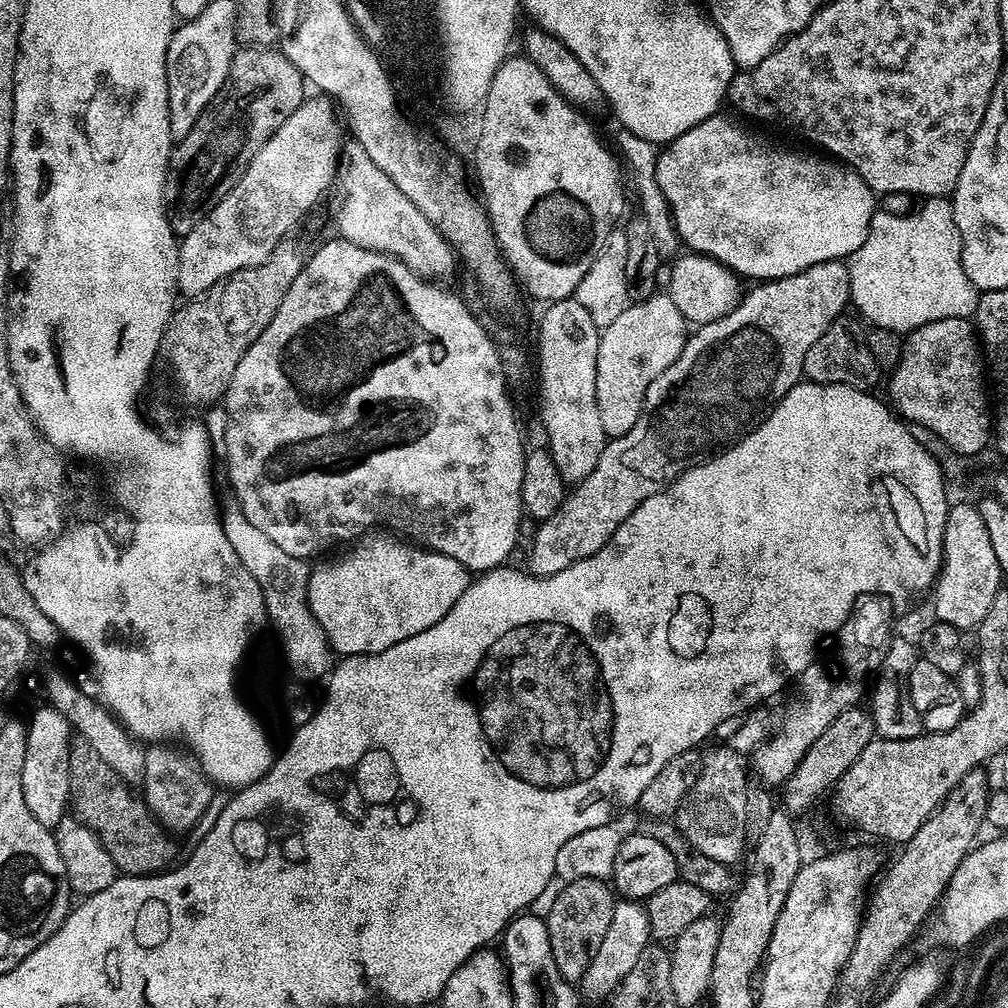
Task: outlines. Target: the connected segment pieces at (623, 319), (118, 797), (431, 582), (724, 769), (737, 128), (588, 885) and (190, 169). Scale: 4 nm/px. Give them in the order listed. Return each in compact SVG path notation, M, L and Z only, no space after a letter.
M667 294L629 303L600 333L596 401L605 437L626 434L638 422L648 387L682 354L690 335L689 321Z
M81 738L70 750L70 790L70 808L73 813L76 811L76 820L97 835L123 875L155 876L177 859L176 844L172 841L175 839L161 829L159 820L143 799L137 793L135 796L132 793L135 791Z
M384 530L369 531L367 534L359 537L349 548L352 549L337 564L324 564L321 568L317 568L317 566L313 567L309 574L308 584L309 610L312 611L314 618L318 622L318 626L321 627L325 634L327 647L332 652L340 652L336 654L339 654L341 657L366 656L373 652L381 652L398 642L406 642L406 638L414 638L414 634L422 634L422 630L430 630L434 626L434 622L441 620L450 610L450 606L454 606L454 602L458 602L458 598L462 598L462 594L468 589L470 583L470 573L460 562L454 562L452 558L444 554L429 552L423 546L417 546L415 543L409 542L399 535L389 534Z
M727 746L716 747L720 748L714 749L705 758L700 773L699 768L695 773L689 790L684 795L684 801L676 811L674 823L683 836L683 841L694 851L701 852L716 862L732 866L744 852L744 819L746 794L750 787L749 773L746 771L745 757L741 753L734 752Z
M717 114L698 122L686 134L674 138L669 144L659 149L657 158L657 180L665 195L669 210L672 212L673 226L680 237L683 247L701 256L709 256L718 262L722 262L729 270L741 278L749 276L752 282L766 280L781 280L783 276L793 276L804 272L810 266L818 262L830 262L831 260L844 260L852 256L866 242L866 234L870 230L872 216L878 211L877 197L872 188L866 186L866 182L853 168L845 166L835 158L825 158L823 155L811 156L808 152L795 152L792 148L783 148L780 144L771 144L760 136L755 136L748 128L735 124L725 114Z
M594 878L576 879L565 883L545 915L547 933L554 964L561 977L574 984L583 979L585 970L602 944L603 935L613 918L616 896L604 881Z
M241 47L216 97L202 110L198 122L172 149L164 202L168 221L183 238L242 178L258 150L302 106L306 99L303 74L275 47Z

